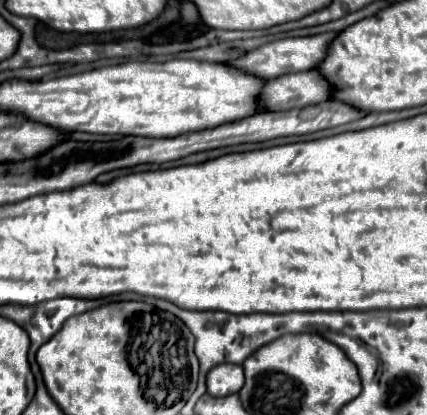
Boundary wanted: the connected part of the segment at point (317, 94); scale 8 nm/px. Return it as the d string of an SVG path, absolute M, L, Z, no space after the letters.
M297 72L273 78L267 88L263 88L261 104L267 112L303 108L307 104L319 104L331 98L331 84L321 72Z

